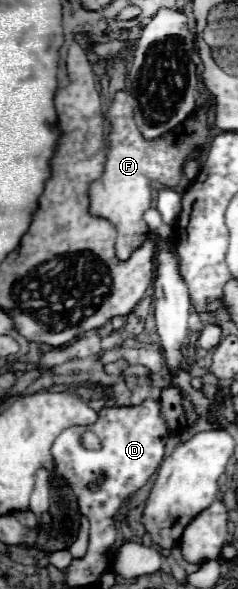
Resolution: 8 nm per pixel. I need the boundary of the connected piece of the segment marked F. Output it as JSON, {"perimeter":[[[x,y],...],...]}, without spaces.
{"perimeter":[[[116,93],[116,97],[118,99],[114,99],[112,107],[108,109],[110,133],[108,133],[104,175],[90,185],[88,195],[90,195],[90,215],[108,219],[116,227],[118,231],[116,257],[126,261],[148,239],[150,229],[144,225],[142,219],[142,213],[152,203],[148,181],[160,181],[166,187],[176,187],[182,179],[182,165],[186,157],[198,147],[202,149],[208,147],[208,123],[206,123],[206,111],[200,109],[196,111],[196,115],[190,115],[180,127],[176,127],[172,137],[168,133],[158,141],[146,141],[136,129],[130,95]]]}

